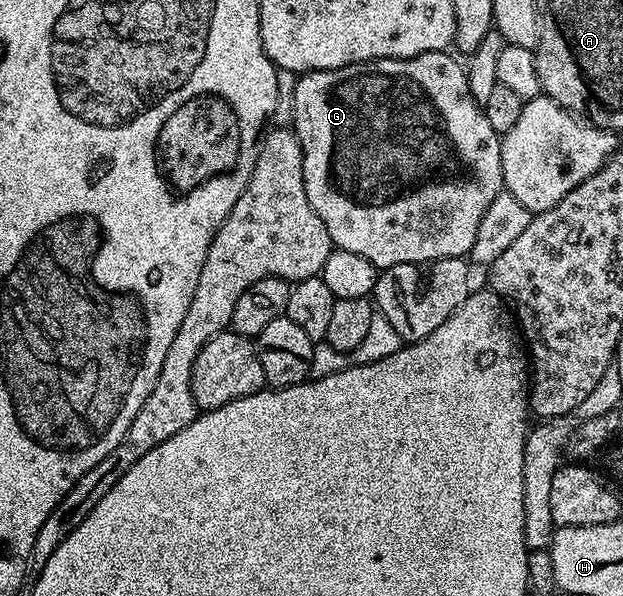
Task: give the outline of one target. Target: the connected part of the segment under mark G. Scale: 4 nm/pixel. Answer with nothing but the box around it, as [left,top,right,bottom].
[292,50,503,271]

